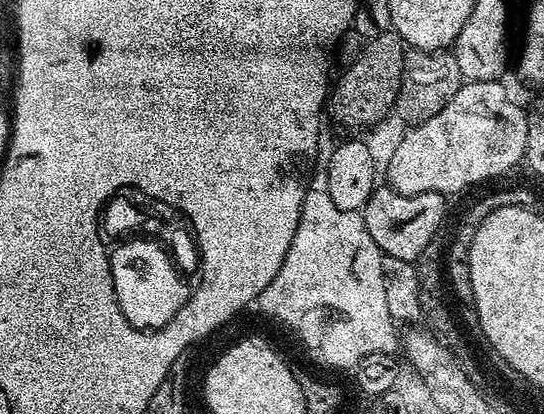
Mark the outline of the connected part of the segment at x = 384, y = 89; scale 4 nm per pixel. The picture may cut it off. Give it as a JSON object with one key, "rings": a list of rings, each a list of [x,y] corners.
{"rings":[[[386,30],[384,32],[378,32],[376,35],[374,35],[372,38],[366,39],[364,41],[365,49],[362,50],[361,53],[358,54],[357,57],[354,58],[353,61],[349,64],[349,69],[346,70],[345,73],[342,74],[341,77],[336,77],[335,83],[332,85],[331,91],[327,97],[327,112],[329,115],[329,112],[331,115],[333,115],[333,120],[337,124],[342,124],[345,128],[369,128],[372,126],[372,124],[377,124],[380,122],[381,119],[384,118],[385,115],[390,115],[391,109],[394,107],[394,104],[396,102],[396,94],[399,90],[400,86],[400,76],[401,71],[403,70],[403,64],[404,64],[404,56],[407,51],[406,45],[403,43],[400,36],[397,35],[396,32],[392,30]]]}

